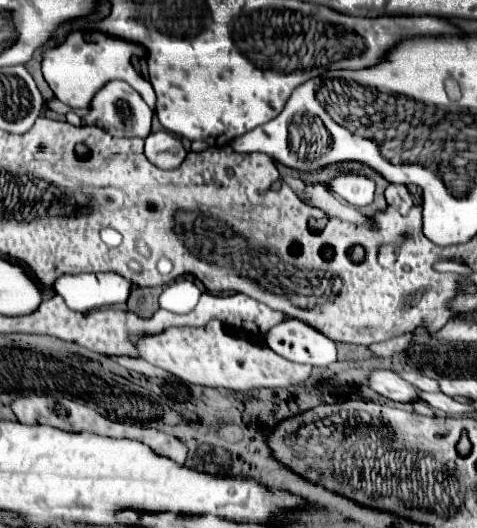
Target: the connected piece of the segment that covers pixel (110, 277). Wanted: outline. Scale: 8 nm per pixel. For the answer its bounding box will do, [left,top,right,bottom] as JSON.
[54,273,132,311]

